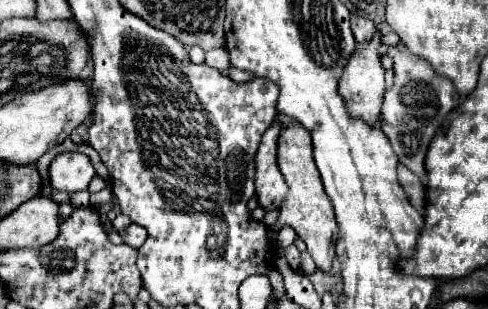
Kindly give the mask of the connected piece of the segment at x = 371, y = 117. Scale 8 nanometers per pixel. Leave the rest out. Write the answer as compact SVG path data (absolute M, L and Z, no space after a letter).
M377 33L369 45L357 45L339 81L339 93L347 105L349 115L365 121L371 127L375 127L375 123L381 117L381 105L383 105L383 93L385 93L385 69L377 53L379 43L381 43L381 33Z

